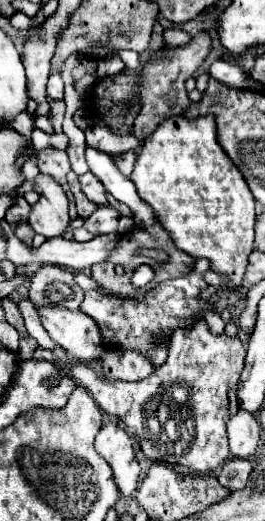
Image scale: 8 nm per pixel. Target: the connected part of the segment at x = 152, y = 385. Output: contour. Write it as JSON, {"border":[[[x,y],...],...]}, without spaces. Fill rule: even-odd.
{"border":[[[30,299],[18,301],[18,309],[24,317],[26,331],[38,341],[42,349],[50,349],[54,359],[76,377],[78,385],[90,391],[96,405],[124,421],[130,435],[138,437],[142,453],[158,463],[184,465],[192,471],[214,471],[230,457],[226,423],[240,409],[238,407],[238,379],[244,367],[246,349],[238,337],[212,335],[206,321],[198,321],[188,333],[176,333],[172,345],[168,347],[168,361],[164,367],[156,369],[142,381],[104,381],[86,365],[70,365],[62,349],[50,343],[48,333],[44,333],[40,319],[36,317],[36,307]],[[190,415],[194,419],[196,435],[190,443]]]}

